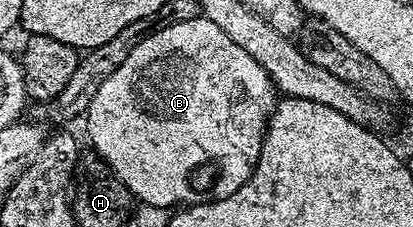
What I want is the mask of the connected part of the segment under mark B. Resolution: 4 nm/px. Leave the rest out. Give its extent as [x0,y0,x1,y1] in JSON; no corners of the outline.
[83,16,279,208]

